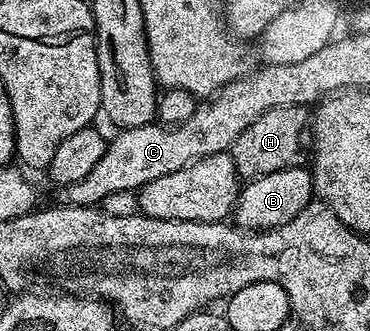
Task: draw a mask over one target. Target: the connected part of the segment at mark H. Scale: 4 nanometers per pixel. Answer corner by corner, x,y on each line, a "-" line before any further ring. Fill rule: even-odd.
278,106
269,112
262,114
241,136
237,136
234,146
229,153
235,160
235,167
240,179
250,180
269,176
273,172
281,172
285,168
296,165
297,160
303,154
303,129
309,122
309,110
307,106
288,107

